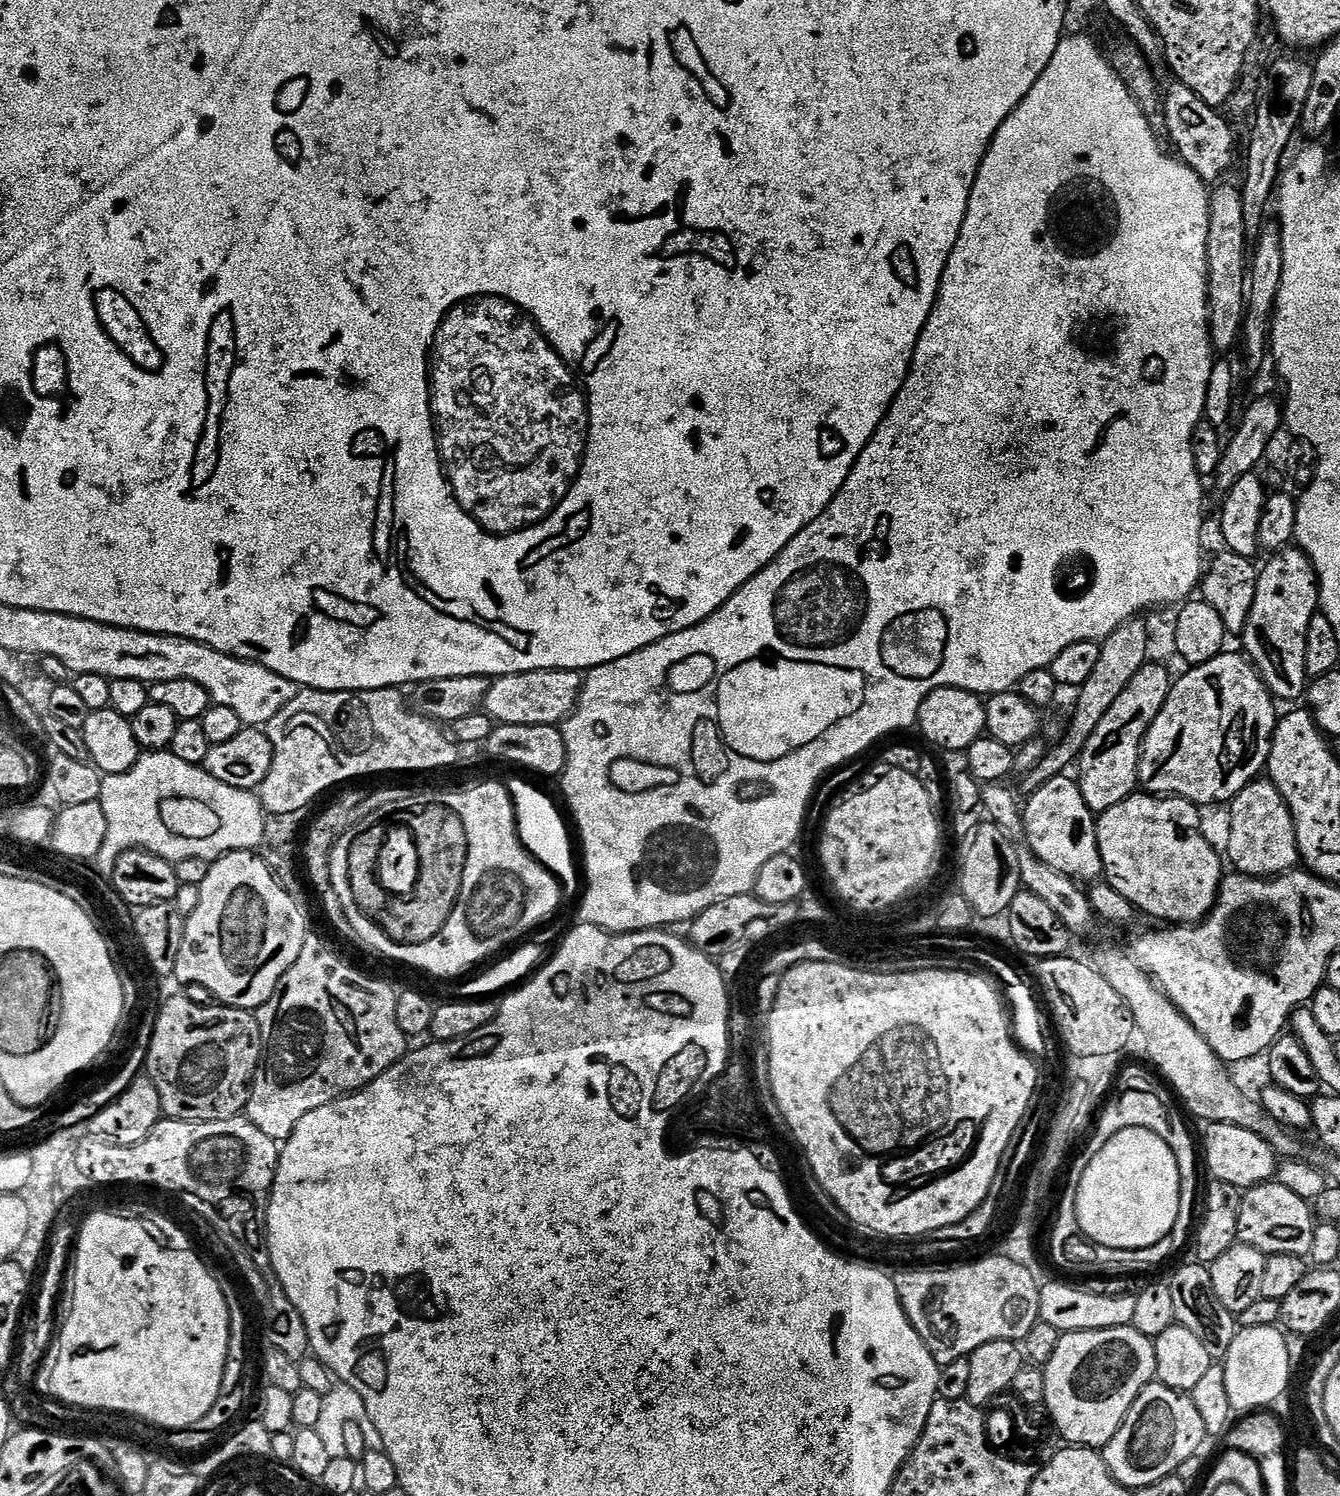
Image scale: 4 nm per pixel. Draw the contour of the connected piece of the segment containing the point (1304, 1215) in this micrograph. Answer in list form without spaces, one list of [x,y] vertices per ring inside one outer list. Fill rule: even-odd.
[[[1278,1182],[1255,1184],[1244,1192],[1242,1214],[1238,1214],[1236,1239],[1241,1244],[1258,1249],[1267,1257],[1274,1254],[1307,1257],[1308,1251],[1316,1244],[1316,1224],[1318,1225],[1318,1220],[1313,1205],[1298,1198],[1294,1190]]]

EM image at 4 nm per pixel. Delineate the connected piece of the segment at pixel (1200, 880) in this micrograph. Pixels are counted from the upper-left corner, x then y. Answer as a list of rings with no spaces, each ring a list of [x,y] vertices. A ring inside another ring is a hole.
[[[1134,794],[1118,802],[1118,806],[1110,806],[1110,810],[1099,813],[1096,837],[1104,863],[1103,879],[1143,915],[1145,912],[1156,920],[1164,920],[1160,922],[1167,922],[1172,926],[1191,926],[1208,919],[1220,893],[1220,881],[1224,879],[1226,872],[1225,869],[1220,869],[1221,853],[1219,856],[1212,849],[1211,842],[1200,829],[1200,812],[1197,805],[1181,796]]]

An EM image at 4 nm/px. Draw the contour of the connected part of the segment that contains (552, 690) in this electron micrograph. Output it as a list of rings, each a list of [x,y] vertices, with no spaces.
[[[564,668],[497,676],[488,685],[483,711],[487,712],[497,725],[560,726],[576,709],[583,684],[584,676],[580,672],[568,672]]]

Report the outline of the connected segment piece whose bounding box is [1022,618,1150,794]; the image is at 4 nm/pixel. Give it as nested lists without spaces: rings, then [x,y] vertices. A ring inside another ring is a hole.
[[[1140,618],[1128,620],[1114,634],[1110,634],[1102,641],[1098,662],[1090,673],[1090,679],[1075,693],[1076,709],[1072,712],[1072,722],[1068,730],[1058,744],[1045,751],[1042,762],[1038,762],[1038,766],[1034,766],[1034,770],[1023,777],[1025,793],[1034,793],[1046,782],[1065,775],[1069,771],[1068,767],[1071,764],[1073,767],[1079,761],[1086,742],[1090,742],[1090,734],[1094,734],[1094,730],[1098,730],[1098,722],[1106,718],[1106,710],[1110,710],[1118,694],[1122,694],[1122,690],[1130,686],[1130,678],[1134,678],[1134,674],[1138,674],[1138,670],[1142,670],[1142,666],[1149,663],[1148,628],[1142,621]]]

